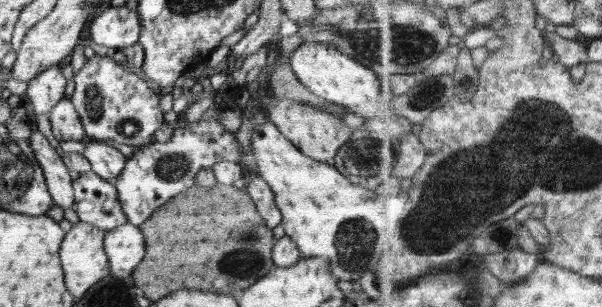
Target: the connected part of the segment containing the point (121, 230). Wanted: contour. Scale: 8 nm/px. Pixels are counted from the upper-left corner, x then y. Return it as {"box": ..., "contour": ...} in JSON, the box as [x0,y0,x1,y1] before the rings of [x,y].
{"box":[104,222,146,278],"contour":[[[125,222],[106,231],[104,250],[109,260],[110,275],[115,278],[131,278],[132,273],[146,258],[146,242],[142,230]]]}

